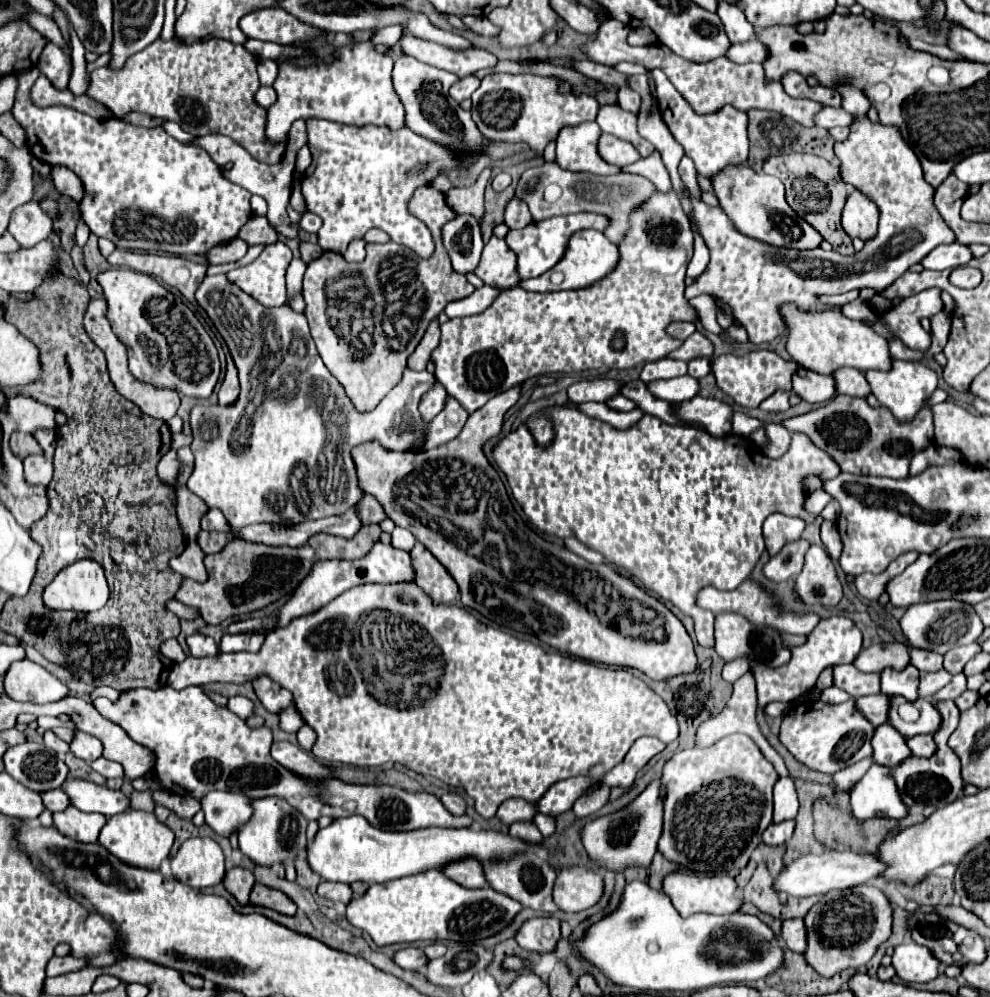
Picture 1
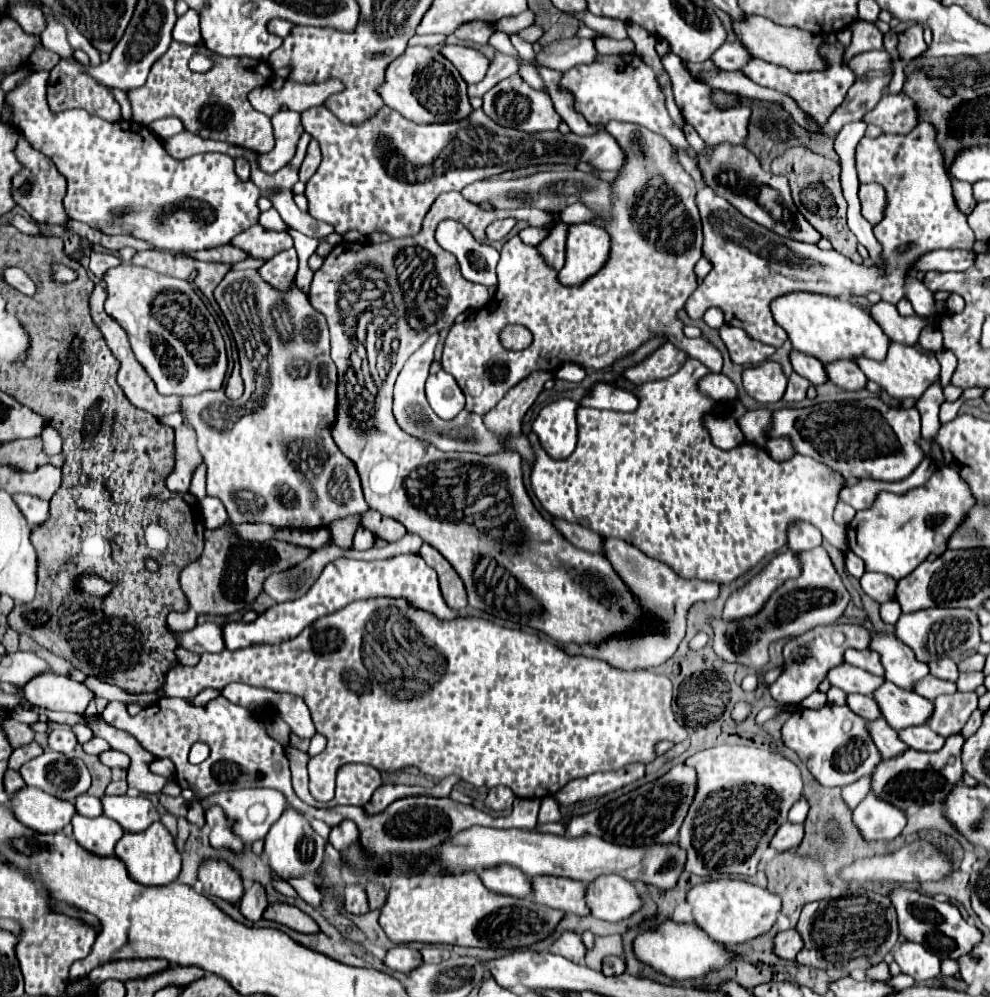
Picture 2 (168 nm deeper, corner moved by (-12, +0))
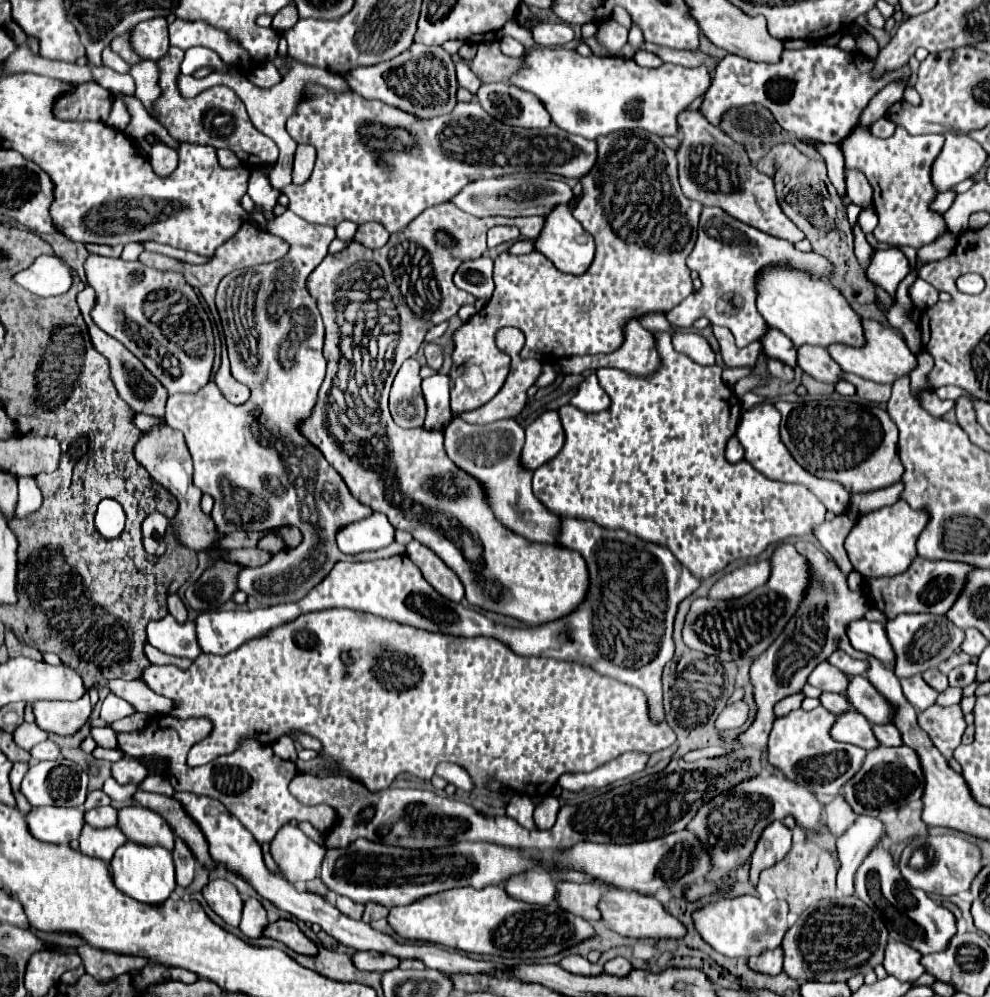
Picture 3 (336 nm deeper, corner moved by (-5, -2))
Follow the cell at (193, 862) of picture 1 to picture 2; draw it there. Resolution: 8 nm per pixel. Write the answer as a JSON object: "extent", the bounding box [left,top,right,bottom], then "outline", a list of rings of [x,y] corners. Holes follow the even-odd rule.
{"extent":[198,859,244,903],"outline":[[[204,859],[198,867],[198,881],[206,895],[216,895],[230,903],[240,903],[244,895],[240,873],[220,859]]]}

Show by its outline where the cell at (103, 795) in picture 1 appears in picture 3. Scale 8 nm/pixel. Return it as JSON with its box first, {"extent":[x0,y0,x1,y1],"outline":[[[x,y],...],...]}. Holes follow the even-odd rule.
{"extent":[119,805,175,851],"outline":[[[141,805],[119,809],[119,829],[127,835],[129,841],[145,847],[159,845],[167,851],[173,851],[175,847],[175,833],[165,823],[165,819]]]}

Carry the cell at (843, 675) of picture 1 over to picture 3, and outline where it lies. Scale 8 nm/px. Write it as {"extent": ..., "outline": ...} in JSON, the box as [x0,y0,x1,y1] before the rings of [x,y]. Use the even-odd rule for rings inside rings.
{"extent":[807,661,849,693],"outline":[[[821,661],[809,675],[807,679],[809,685],[821,689],[821,691],[831,691],[831,693],[843,693],[847,689],[849,677],[841,671],[837,671],[833,665],[827,661]]]}

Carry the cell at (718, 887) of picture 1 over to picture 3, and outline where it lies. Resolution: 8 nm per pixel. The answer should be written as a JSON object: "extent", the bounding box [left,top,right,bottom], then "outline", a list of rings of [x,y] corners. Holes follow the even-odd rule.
{"extent":[693,895,789,957],"outline":[[[743,895],[743,897],[733,897],[733,899],[725,897],[719,901],[713,901],[703,909],[699,909],[693,917],[695,917],[695,929],[699,931],[699,935],[721,955],[753,957],[781,945],[787,933],[787,913],[789,913],[789,907],[785,901],[775,899],[765,905],[759,897]]]}

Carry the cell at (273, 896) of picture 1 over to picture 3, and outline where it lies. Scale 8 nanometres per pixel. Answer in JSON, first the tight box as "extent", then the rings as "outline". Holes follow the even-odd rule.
{"extent":[265,919,317,957],"outline":[[[279,919],[279,921],[271,923],[271,925],[265,929],[265,937],[275,939],[275,941],[281,941],[281,943],[287,945],[289,949],[293,949],[295,953],[309,955],[309,957],[311,957],[311,955],[317,955],[317,945],[315,945],[311,939],[307,939],[293,921]]]}

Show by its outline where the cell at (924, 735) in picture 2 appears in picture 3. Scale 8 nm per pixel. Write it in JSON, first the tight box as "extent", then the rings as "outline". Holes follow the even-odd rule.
{"extent":[873,723,903,747],"outline":[[[883,723],[883,725],[873,725],[873,733],[877,737],[877,741],[881,745],[887,745],[887,747],[897,747],[897,745],[903,745],[901,741],[901,733],[897,731],[897,727],[893,723]]]}

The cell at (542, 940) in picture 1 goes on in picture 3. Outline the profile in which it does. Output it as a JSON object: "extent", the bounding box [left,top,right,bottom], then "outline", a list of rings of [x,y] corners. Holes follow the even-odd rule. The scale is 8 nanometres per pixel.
{"extent":[561,955,605,977],"outline":[[[569,955],[569,957],[565,957],[565,959],[561,961],[561,967],[563,967],[565,971],[573,973],[573,975],[587,975],[587,977],[589,977],[589,975],[601,975],[601,973],[605,973],[601,965],[593,965],[593,963],[589,963],[587,959],[583,959],[583,957],[579,957],[579,955]]]}

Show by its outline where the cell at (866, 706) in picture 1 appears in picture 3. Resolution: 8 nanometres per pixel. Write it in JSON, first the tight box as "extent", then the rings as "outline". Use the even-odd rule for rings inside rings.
{"extent":[819,693,851,715],"outline":[[[821,693],[819,695],[819,701],[821,701],[821,705],[827,711],[831,711],[835,715],[841,715],[841,713],[845,713],[845,711],[851,709],[849,707],[849,701],[843,695],[837,695],[837,693]]]}

